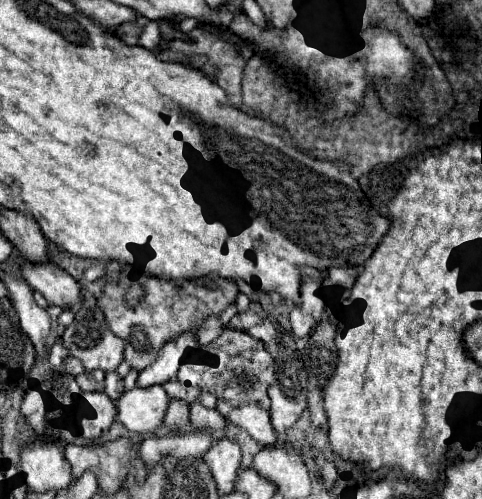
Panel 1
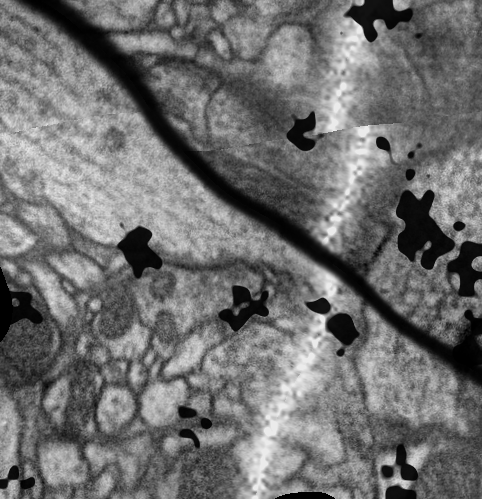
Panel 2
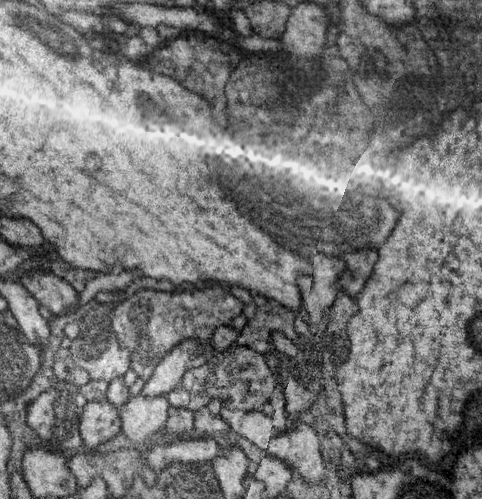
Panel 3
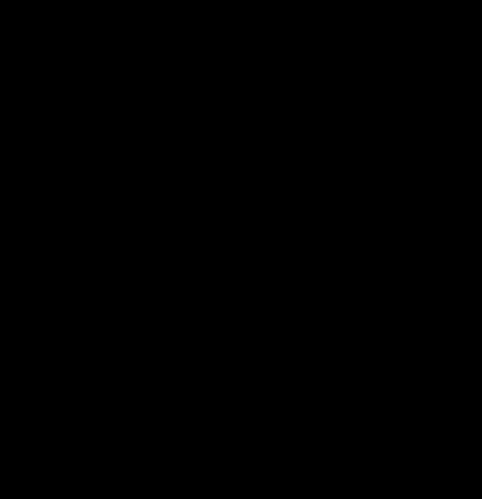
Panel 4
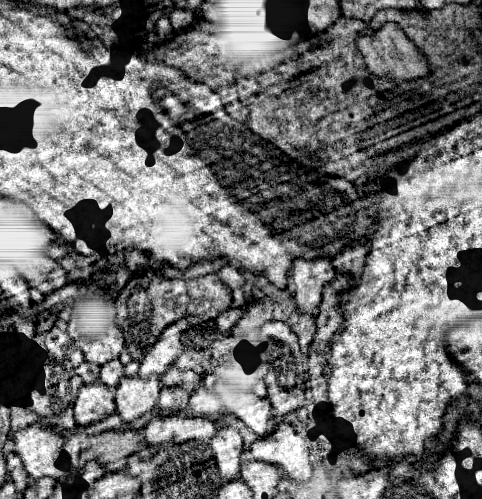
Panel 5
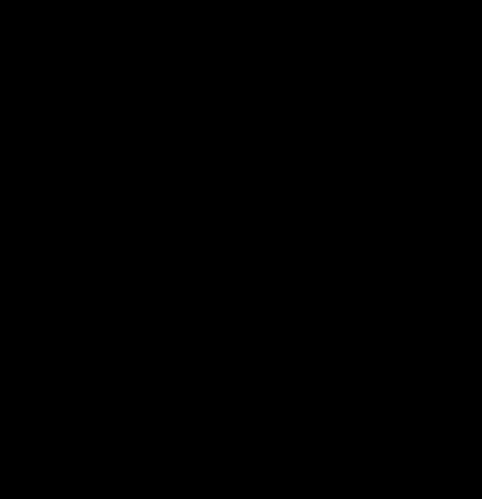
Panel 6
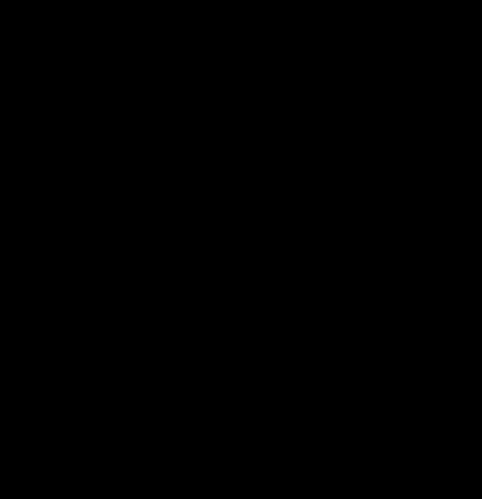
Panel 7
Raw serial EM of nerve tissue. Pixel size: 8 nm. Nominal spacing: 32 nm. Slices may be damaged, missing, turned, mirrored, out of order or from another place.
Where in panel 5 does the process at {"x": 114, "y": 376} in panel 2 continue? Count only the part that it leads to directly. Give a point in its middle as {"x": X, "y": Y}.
{"x": 88, "y": 373}

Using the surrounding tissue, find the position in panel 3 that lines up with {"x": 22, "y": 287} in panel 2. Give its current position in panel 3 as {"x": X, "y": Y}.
{"x": 0, "y": 312}

